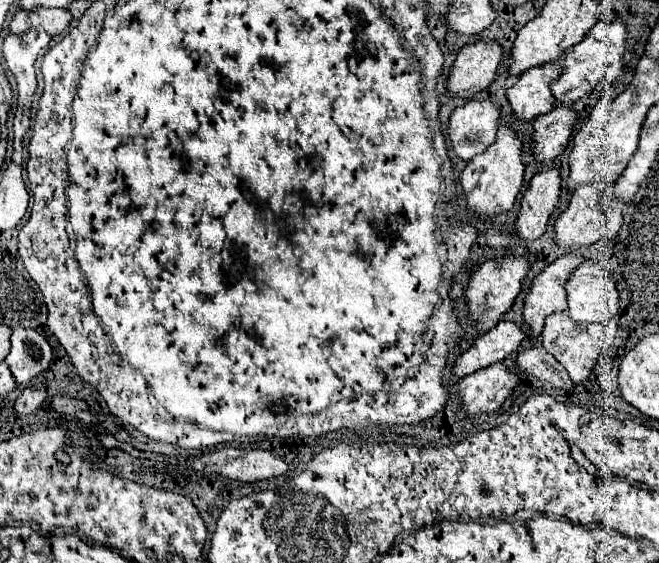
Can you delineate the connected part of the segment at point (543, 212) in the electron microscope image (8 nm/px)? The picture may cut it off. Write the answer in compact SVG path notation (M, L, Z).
M558 166L544 168L534 174L528 190L522 198L522 208L516 220L518 236L526 240L536 240L546 232L550 214L560 204L562 178Z

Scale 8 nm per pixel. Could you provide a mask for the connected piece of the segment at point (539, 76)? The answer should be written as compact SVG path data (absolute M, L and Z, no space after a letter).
M550 62L550 66L534 66L534 70L526 70L526 74L520 74L518 84L506 92L514 116L530 120L550 112L554 108L554 96L550 94L550 86L560 76L560 62Z

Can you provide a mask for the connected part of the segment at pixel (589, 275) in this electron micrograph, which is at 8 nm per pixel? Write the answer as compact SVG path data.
M584 262L566 282L568 314L576 322L604 322L620 310L616 280L602 264Z

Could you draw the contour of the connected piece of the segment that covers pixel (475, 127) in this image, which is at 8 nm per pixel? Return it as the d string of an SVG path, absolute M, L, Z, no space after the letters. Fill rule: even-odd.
M466 100L466 104L458 106L450 116L448 136L452 150L466 162L482 154L494 142L498 118L498 104L488 100Z

